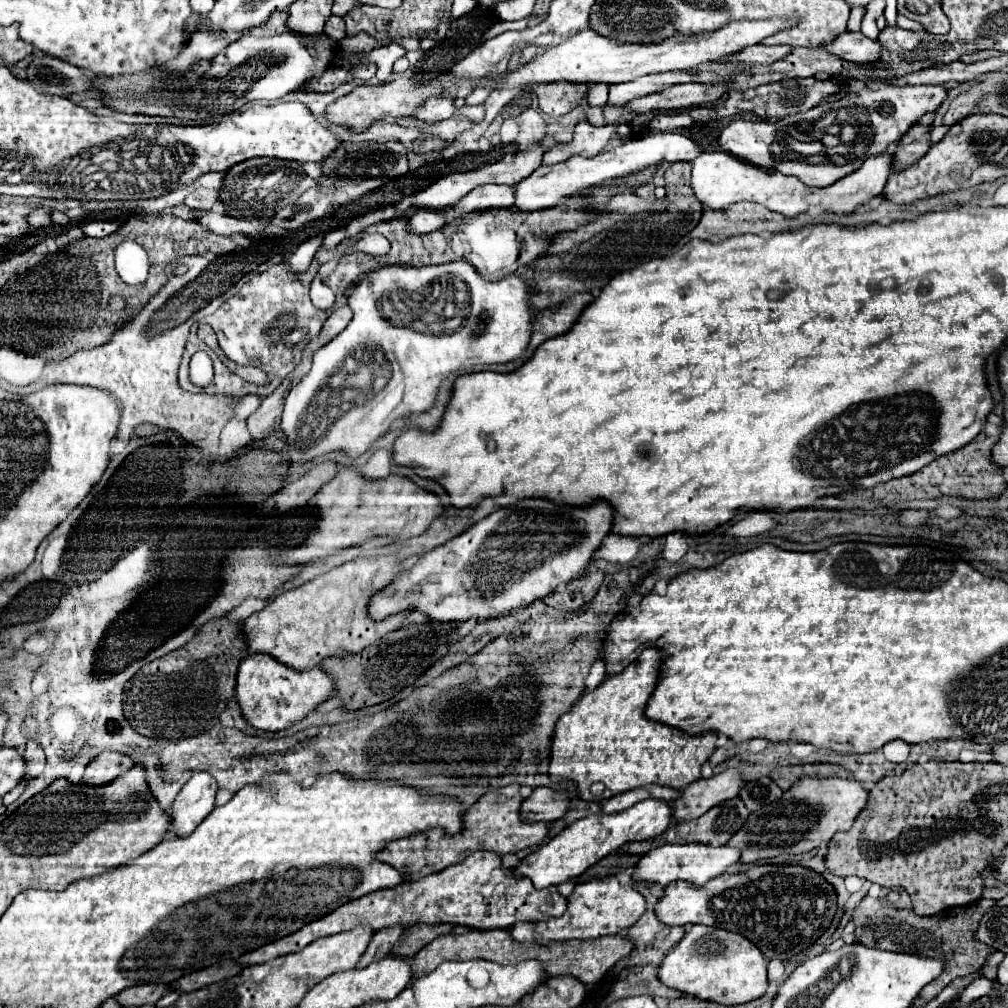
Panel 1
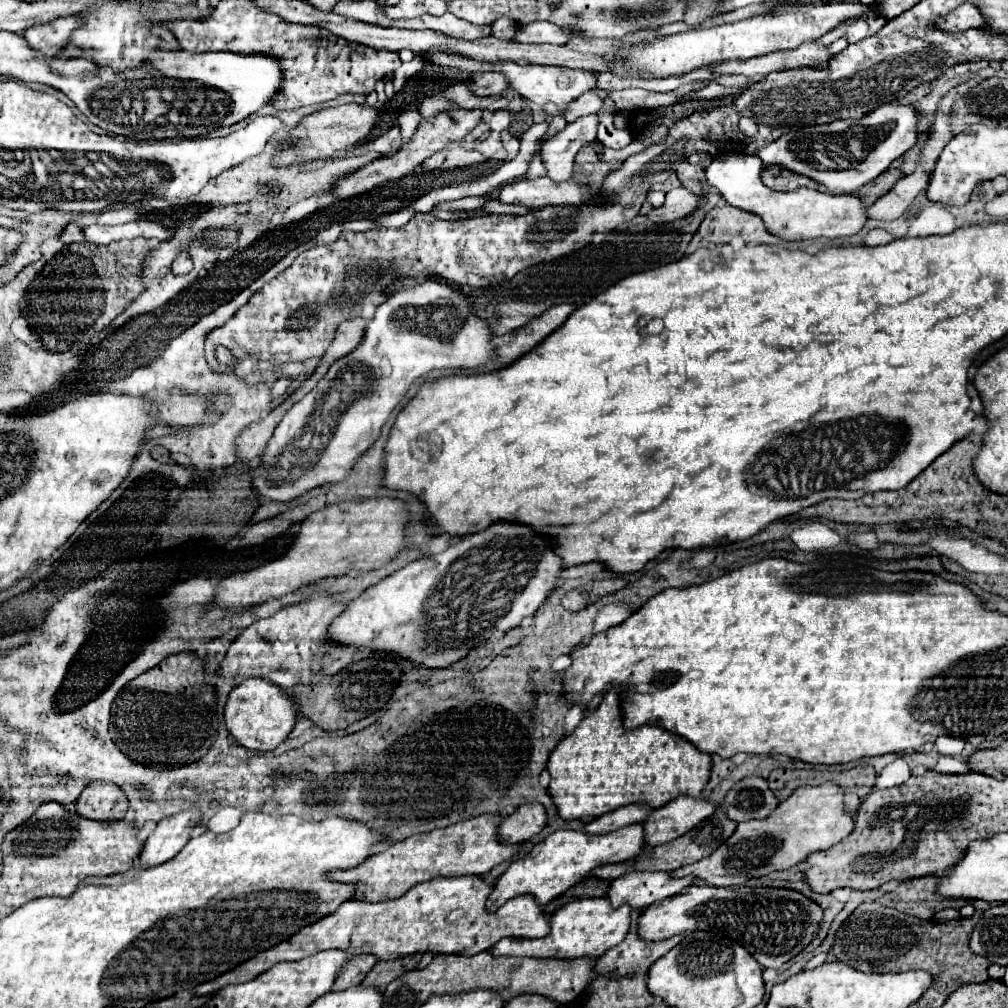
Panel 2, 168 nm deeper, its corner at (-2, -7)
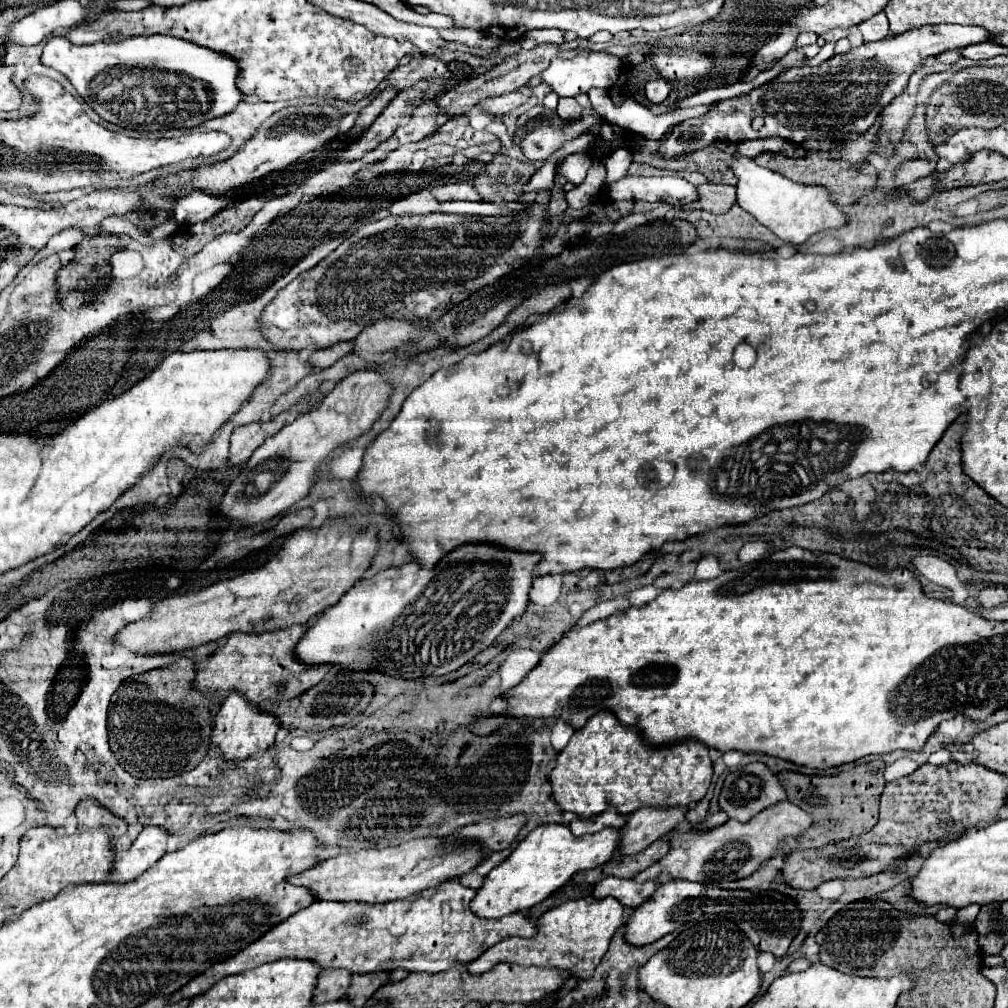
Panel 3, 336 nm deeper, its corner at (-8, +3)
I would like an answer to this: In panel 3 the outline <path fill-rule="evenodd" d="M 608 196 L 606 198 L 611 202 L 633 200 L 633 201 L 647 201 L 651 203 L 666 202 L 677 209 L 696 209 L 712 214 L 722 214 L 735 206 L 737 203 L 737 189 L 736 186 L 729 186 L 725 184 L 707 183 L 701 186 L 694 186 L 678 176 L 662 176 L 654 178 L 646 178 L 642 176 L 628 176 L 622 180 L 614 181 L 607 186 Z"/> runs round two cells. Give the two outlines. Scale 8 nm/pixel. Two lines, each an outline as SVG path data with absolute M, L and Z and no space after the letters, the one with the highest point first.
M628 176L607 186L611 202L633 200L651 203L666 202L677 209L699 200L699 190L694 184L678 176L646 178Z
M707 183L697 188L699 200L683 206L682 209L696 209L712 214L722 214L730 211L737 203L736 186Z

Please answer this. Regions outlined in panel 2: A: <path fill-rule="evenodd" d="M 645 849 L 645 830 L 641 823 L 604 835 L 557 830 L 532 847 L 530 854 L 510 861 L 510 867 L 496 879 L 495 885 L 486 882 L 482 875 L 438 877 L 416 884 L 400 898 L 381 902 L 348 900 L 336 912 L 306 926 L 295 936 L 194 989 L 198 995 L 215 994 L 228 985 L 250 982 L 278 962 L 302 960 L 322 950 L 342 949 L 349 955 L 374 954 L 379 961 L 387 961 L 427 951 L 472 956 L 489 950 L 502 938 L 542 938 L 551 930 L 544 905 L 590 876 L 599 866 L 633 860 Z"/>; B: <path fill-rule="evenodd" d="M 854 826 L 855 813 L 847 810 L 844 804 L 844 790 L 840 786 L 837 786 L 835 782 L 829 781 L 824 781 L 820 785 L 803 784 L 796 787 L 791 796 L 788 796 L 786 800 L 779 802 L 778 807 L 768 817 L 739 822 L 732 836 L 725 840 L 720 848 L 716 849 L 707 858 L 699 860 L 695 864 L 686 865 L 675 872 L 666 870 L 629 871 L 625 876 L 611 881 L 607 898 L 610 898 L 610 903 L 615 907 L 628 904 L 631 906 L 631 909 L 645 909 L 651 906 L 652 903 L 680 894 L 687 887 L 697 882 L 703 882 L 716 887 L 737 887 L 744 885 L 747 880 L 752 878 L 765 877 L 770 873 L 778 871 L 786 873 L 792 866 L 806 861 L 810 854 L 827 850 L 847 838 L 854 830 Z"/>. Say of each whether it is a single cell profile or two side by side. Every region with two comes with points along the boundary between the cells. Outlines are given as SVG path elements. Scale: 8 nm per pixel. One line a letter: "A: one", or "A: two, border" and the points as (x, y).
A: two, border (494, 885), (486, 900), (486, 906), (491, 910), (515, 895), (530, 893), (543, 905)
B: two, border (673, 872), (679, 876), (695, 875), (699, 881)

